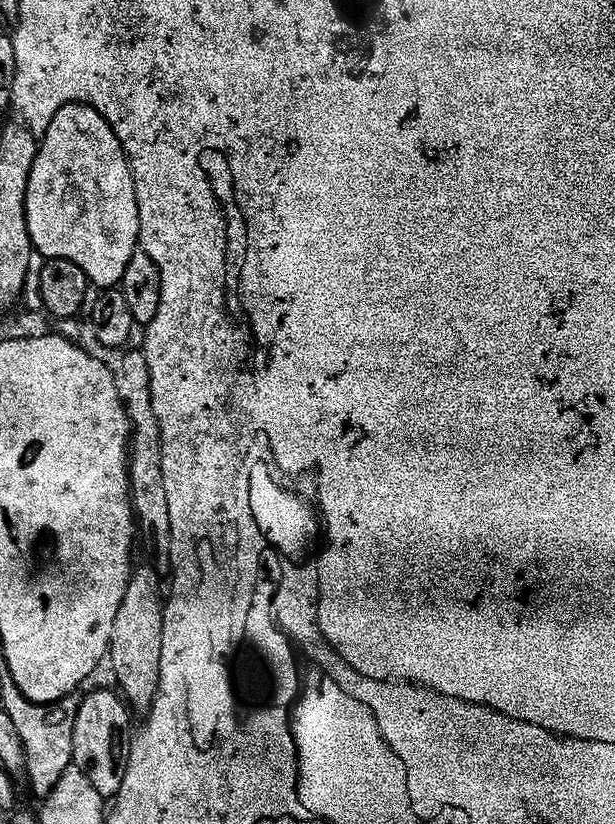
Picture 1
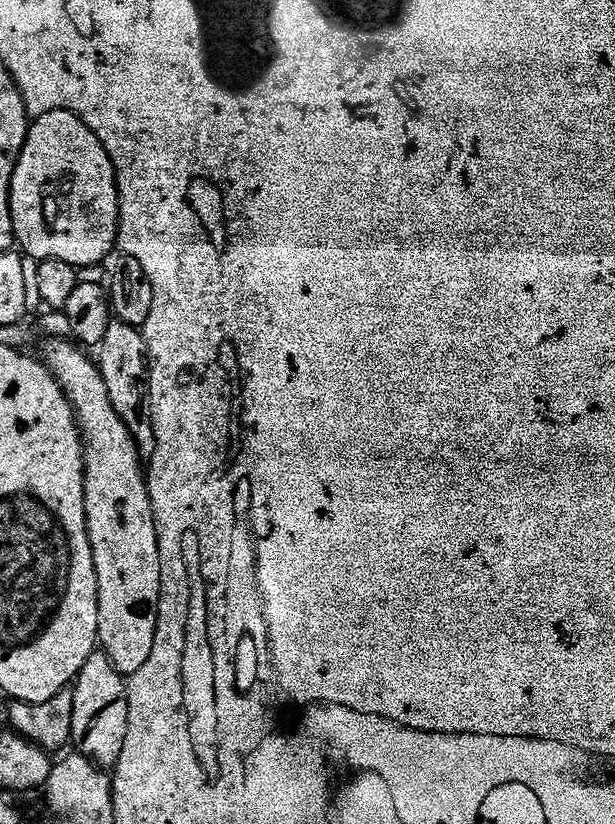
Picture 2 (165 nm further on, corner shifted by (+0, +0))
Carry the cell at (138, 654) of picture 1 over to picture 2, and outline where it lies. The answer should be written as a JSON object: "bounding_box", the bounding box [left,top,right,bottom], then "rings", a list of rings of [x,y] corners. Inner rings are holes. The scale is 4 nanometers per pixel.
{"bounding_box":[42,339,160,678],"rings":[[[53,339],[52,345],[45,350],[42,355],[43,363],[47,364],[60,384],[60,389],[68,396],[68,401],[72,404],[72,410],[76,414],[76,422],[80,425],[80,434],[84,442],[84,513],[88,519],[88,541],[92,547],[92,557],[94,558],[94,570],[96,571],[96,581],[98,582],[98,626],[100,634],[98,644],[102,651],[110,658],[113,666],[120,671],[121,676],[131,678],[142,666],[146,666],[146,658],[150,658],[150,650],[154,650],[154,638],[156,637],[156,627],[160,617],[160,551],[158,550],[158,534],[156,533],[156,523],[152,513],[152,503],[148,497],[148,482],[146,479],[145,469],[142,467],[142,457],[126,422],[114,410],[110,402],[110,394],[106,390],[106,382],[102,378],[99,367],[92,364],[83,356],[83,351],[78,352],[70,342],[65,339]]]}

